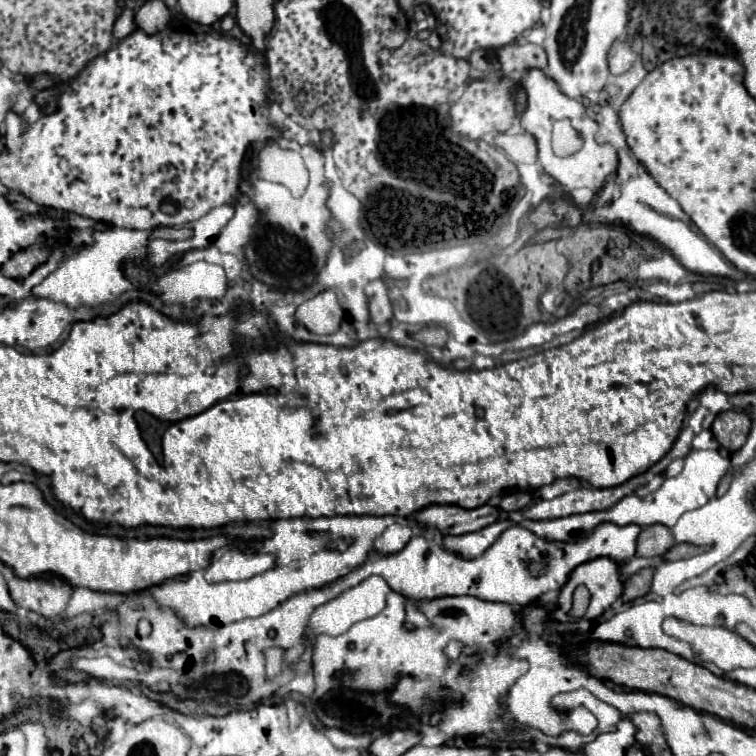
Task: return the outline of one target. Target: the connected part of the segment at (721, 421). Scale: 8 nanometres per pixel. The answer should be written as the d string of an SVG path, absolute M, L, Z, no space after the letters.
M731 409L731 411L719 413L715 417L711 433L719 441L721 447L725 447L729 453L733 453L739 447L743 447L747 435L749 435L749 429L751 429L751 419L743 411Z

